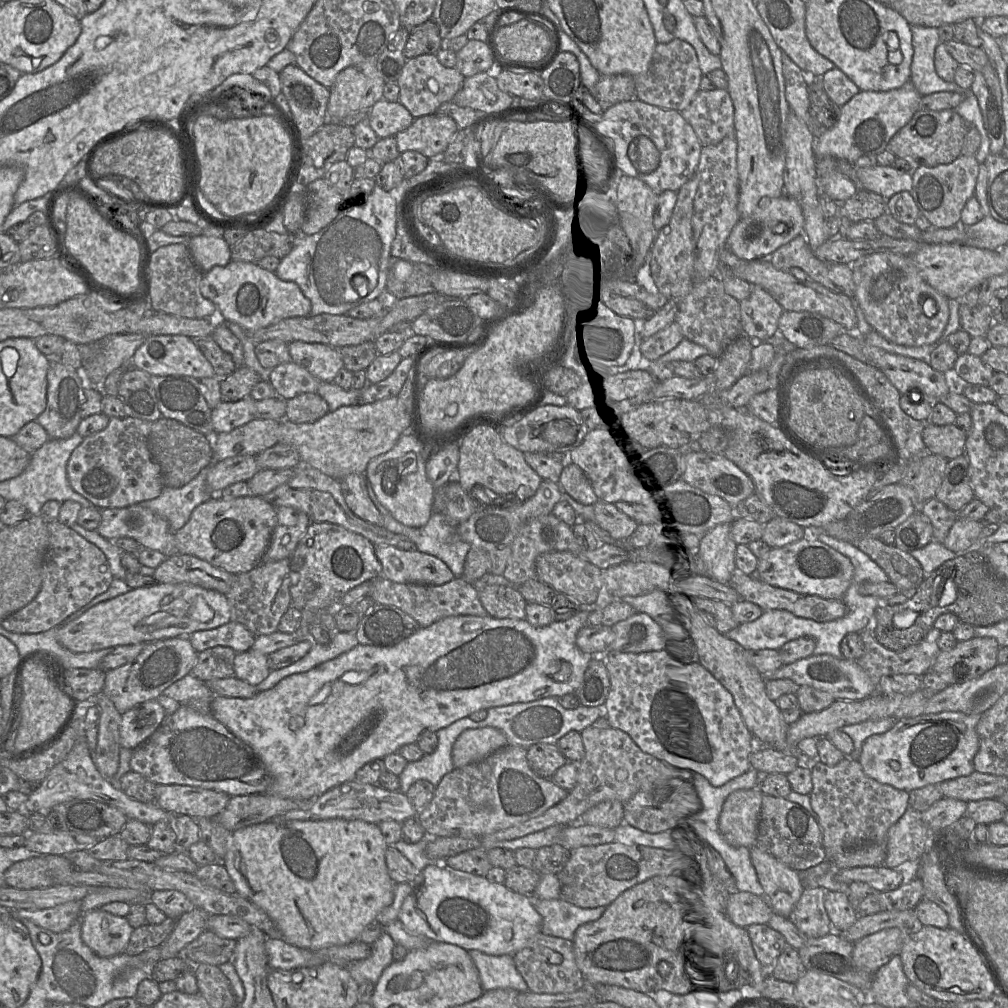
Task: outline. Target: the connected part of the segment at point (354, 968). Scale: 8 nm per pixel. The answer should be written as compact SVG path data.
M383 932L378 939L370 945L371 953L367 958L347 963L346 967L352 978L358 984L369 981L375 985L383 970L394 961L392 950L395 945L393 939Z

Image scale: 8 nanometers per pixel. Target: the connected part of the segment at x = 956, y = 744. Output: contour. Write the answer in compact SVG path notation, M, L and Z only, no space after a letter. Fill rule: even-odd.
M940 712L900 719L889 731L864 741L858 762L868 777L906 792L968 776L975 771L973 759L979 749L976 726L980 717Z

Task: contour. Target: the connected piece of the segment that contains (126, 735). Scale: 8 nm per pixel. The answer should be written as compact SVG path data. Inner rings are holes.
M156 699L136 704L121 714L120 747L134 750L155 732L165 717L164 708Z

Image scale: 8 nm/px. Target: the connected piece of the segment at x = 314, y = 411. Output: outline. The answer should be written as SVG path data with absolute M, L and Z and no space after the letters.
M302 393L286 401L285 419L295 423L312 423L329 412L327 402L317 393Z

